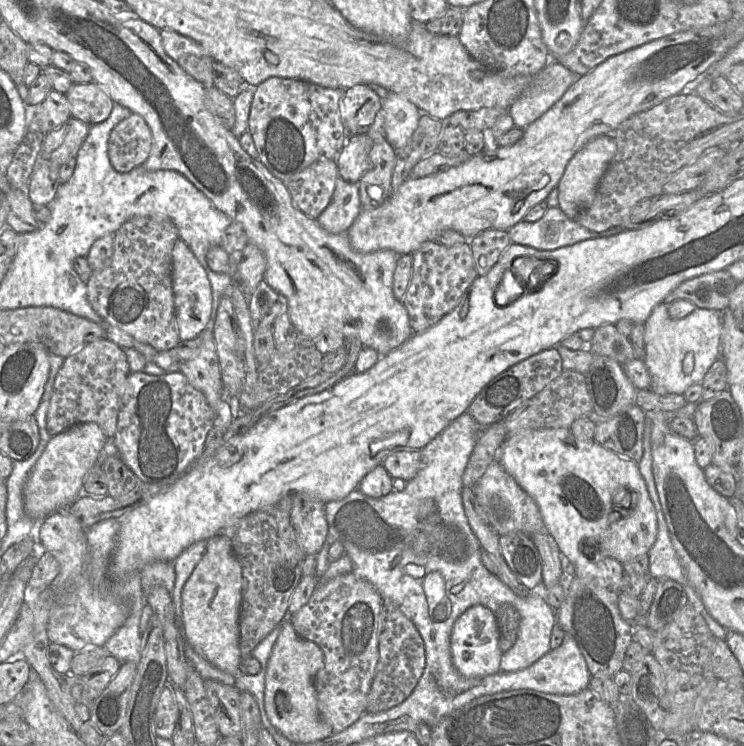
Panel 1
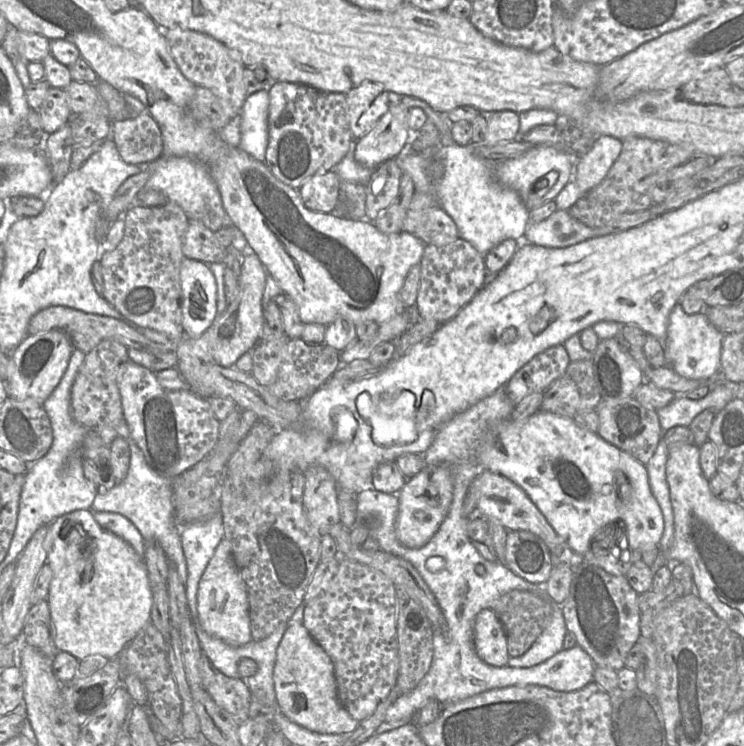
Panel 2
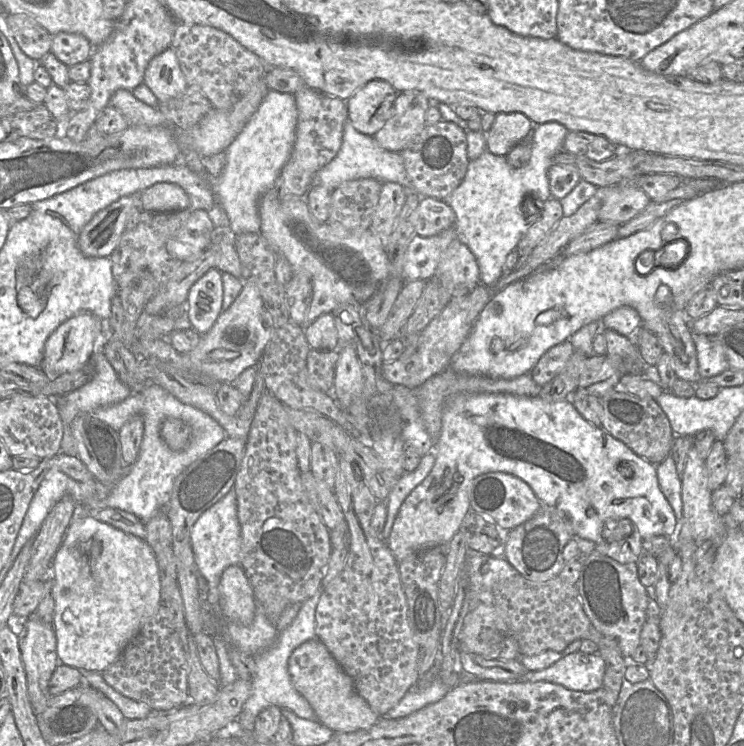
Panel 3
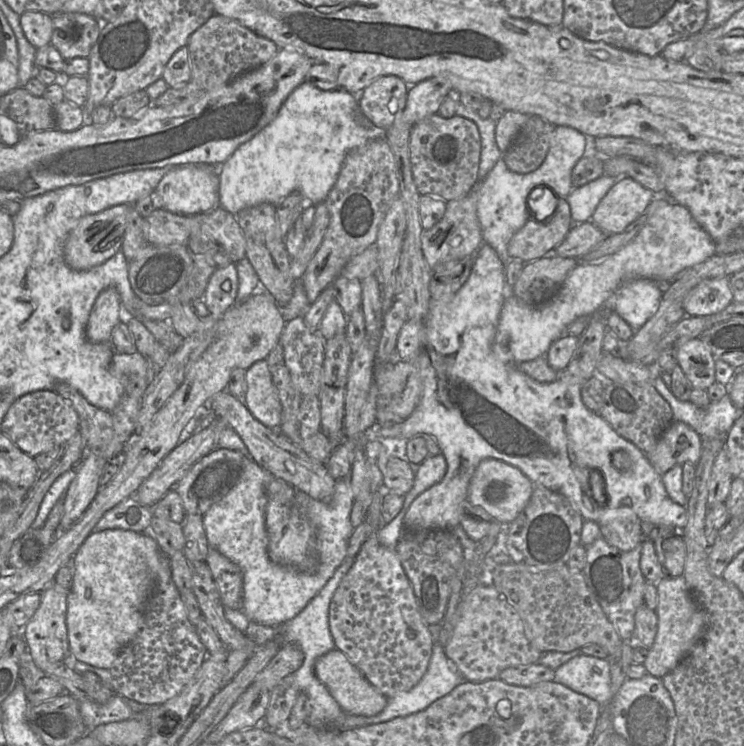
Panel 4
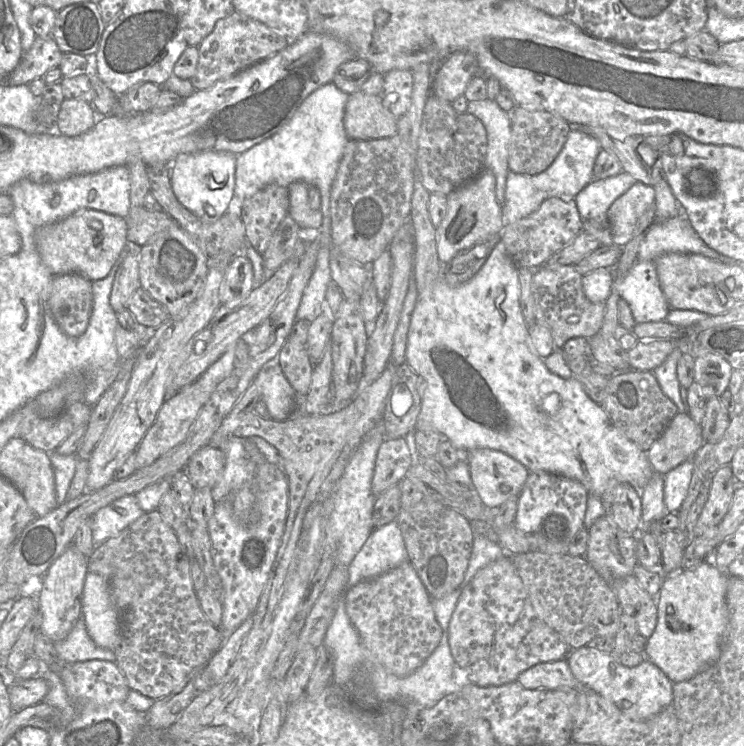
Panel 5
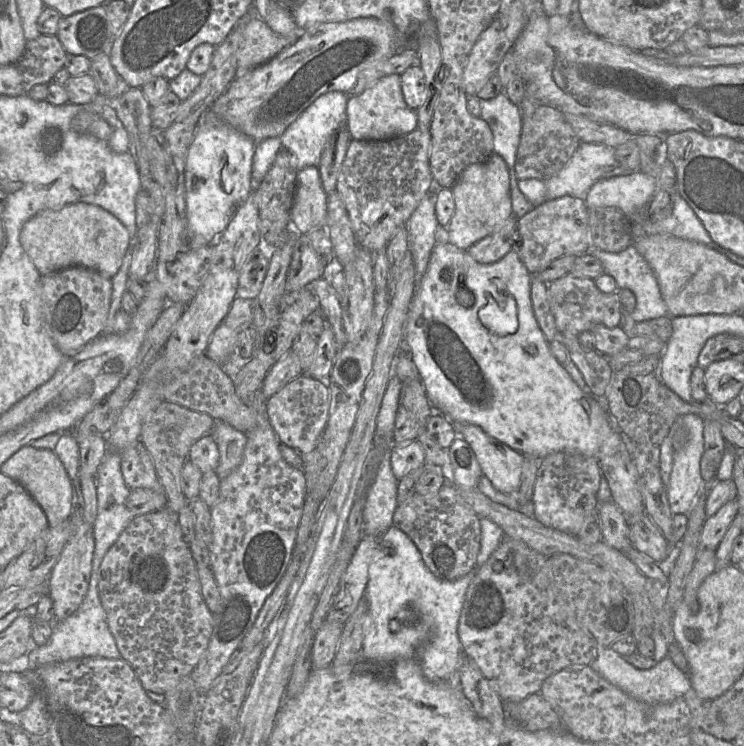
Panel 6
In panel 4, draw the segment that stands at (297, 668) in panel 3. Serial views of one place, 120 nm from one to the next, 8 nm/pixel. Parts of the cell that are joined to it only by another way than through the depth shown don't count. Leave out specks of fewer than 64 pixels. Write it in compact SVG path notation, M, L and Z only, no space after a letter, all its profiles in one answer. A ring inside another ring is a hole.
M334 649L316 659L314 664L316 677L326 686L340 708L351 715L375 716L379 714L387 704L387 697L374 687L353 665L347 656Z

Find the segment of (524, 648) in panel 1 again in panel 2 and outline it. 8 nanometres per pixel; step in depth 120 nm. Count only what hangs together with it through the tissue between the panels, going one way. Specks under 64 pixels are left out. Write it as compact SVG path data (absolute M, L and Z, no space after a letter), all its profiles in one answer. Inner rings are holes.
M531 587L521 588L548 601L552 607L550 623L536 639L530 649L521 656L510 656L508 660L508 666L528 668L540 664L562 651L563 640L568 629L564 621L561 606L552 600L544 587L539 587L539 589L533 589Z

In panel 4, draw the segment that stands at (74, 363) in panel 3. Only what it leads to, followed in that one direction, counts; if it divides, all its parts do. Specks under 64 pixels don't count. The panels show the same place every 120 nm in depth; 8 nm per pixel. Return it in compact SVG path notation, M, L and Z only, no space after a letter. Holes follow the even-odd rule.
M108 287L98 296L86 325L86 338L92 343L110 342L114 327L122 320L119 292Z

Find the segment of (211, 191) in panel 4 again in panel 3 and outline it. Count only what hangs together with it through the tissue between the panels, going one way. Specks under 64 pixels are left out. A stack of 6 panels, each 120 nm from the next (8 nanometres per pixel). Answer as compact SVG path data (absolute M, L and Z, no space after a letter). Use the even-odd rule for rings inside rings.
M157 183L140 193L140 207L149 212L190 209L187 193L173 183Z

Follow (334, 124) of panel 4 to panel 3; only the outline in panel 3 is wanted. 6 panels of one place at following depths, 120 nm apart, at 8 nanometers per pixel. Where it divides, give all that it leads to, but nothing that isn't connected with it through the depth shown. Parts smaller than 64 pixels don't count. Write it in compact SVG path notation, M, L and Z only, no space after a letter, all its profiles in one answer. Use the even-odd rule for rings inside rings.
M269 90L255 114L226 149L223 171L216 182L215 194L236 234L260 232L258 205L261 197L275 188L281 169L287 162L295 141L298 111L294 95ZM347 120L344 126L342 146L338 154L317 173L315 183L334 190L346 181L364 178L372 178L381 183L395 182L411 190L402 154L380 147L372 136L360 133L353 127L351 121Z

